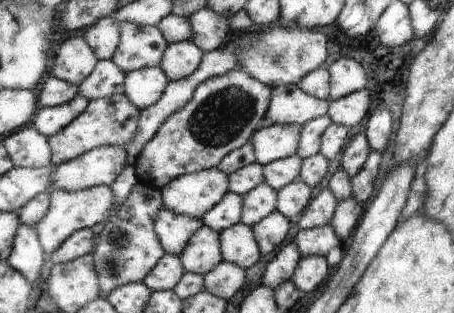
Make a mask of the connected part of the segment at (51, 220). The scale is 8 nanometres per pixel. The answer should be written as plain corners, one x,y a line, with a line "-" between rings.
100,185
78,193
64,189
54,191
50,212
37,226
46,255
50,256
56,252
76,230
94,228
100,222
107,223
111,219
110,212
112,212
114,204
116,204
116,196
114,196
110,185

